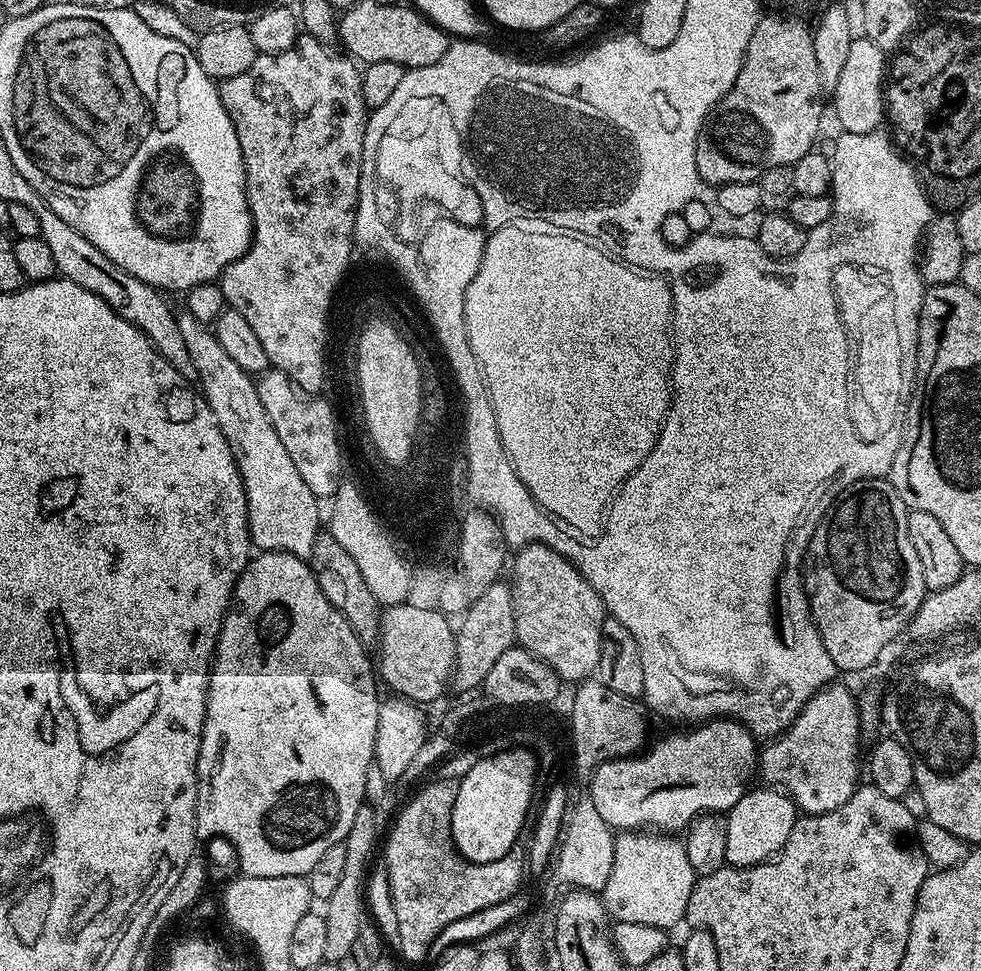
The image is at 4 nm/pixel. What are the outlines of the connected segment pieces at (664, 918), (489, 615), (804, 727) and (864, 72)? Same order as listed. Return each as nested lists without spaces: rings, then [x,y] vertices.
[[[624,830],[615,837],[613,869],[602,891],[604,911],[613,921],[640,922],[672,930],[686,914],[697,874],[687,861],[683,843],[652,830]]]
[[[497,582],[470,606],[468,611],[463,613],[464,620],[455,629],[456,633],[456,667],[462,672],[458,680],[450,681],[450,688],[453,693],[479,689],[484,683],[486,674],[516,644],[516,627],[514,626],[514,602],[512,601],[512,589],[507,583]]]
[[[841,682],[815,692],[786,731],[759,749],[758,776],[765,785],[787,794],[809,816],[838,810],[856,793],[862,780],[860,710],[857,697]]]
[[[867,38],[853,39],[850,55],[842,66],[838,86],[830,94],[830,104],[836,107],[836,120],[845,132],[866,134],[877,131],[886,116],[886,53]]]

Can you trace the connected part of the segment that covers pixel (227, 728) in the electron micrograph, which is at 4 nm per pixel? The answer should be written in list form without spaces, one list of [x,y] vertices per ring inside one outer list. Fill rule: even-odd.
[[[261,551],[256,555],[253,555],[249,559],[248,565],[242,570],[240,577],[236,579],[236,588],[232,591],[232,603],[229,604],[228,612],[224,615],[224,621],[220,627],[220,637],[216,639],[216,651],[210,665],[208,705],[206,706],[206,714],[204,715],[204,733],[202,734],[200,753],[198,754],[198,762],[196,763],[196,835],[200,838],[225,836],[236,847],[237,854],[240,856],[239,871],[243,875],[253,876],[254,878],[286,878],[287,876],[304,878],[307,877],[310,870],[314,870],[314,866],[318,863],[318,858],[322,858],[322,854],[326,854],[326,850],[330,850],[330,846],[344,843],[344,839],[348,837],[350,830],[354,826],[354,814],[358,814],[361,804],[365,803],[367,767],[374,762],[376,755],[374,742],[378,734],[378,710],[380,709],[381,702],[381,697],[379,695],[376,696],[378,676],[374,671],[373,661],[371,664],[368,661],[367,654],[364,653],[367,652],[365,645],[361,644],[360,639],[354,634],[350,622],[346,622],[346,618],[342,618],[342,614],[328,601],[326,594],[322,594],[322,590],[318,586],[316,576],[313,574],[311,567],[301,557],[289,552]]]

